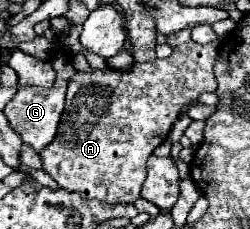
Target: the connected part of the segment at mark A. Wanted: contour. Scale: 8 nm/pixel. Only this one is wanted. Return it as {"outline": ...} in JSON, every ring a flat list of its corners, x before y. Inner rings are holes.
{"outline":[[221,39,213,41,213,43,207,43,207,45,199,45,195,41,187,41,187,43,181,43,179,47,173,49,173,55,167,57,167,59,155,59,151,63,135,63,135,67,131,71,97,71,93,69,93,73,77,73,73,75,73,79,69,81,69,89,67,89,67,99,65,99,65,111,61,115,61,125,59,125,59,131,53,139,53,143,49,147,45,147,39,155,43,159,43,171,49,173,61,189,67,189,67,191,75,191,75,193,81,193,83,197,91,197,91,199,99,199,99,201,105,201,105,203,135,203,139,199,139,193,141,193,141,185,145,181,145,173,147,173,147,159,149,155,161,145,167,141,167,135,173,127,173,123,177,121,179,113,183,113,189,105,193,105,199,95,203,93,215,93,217,89,217,83,215,83,215,75,213,75,213,61,217,61,217,47,221,45]]}

